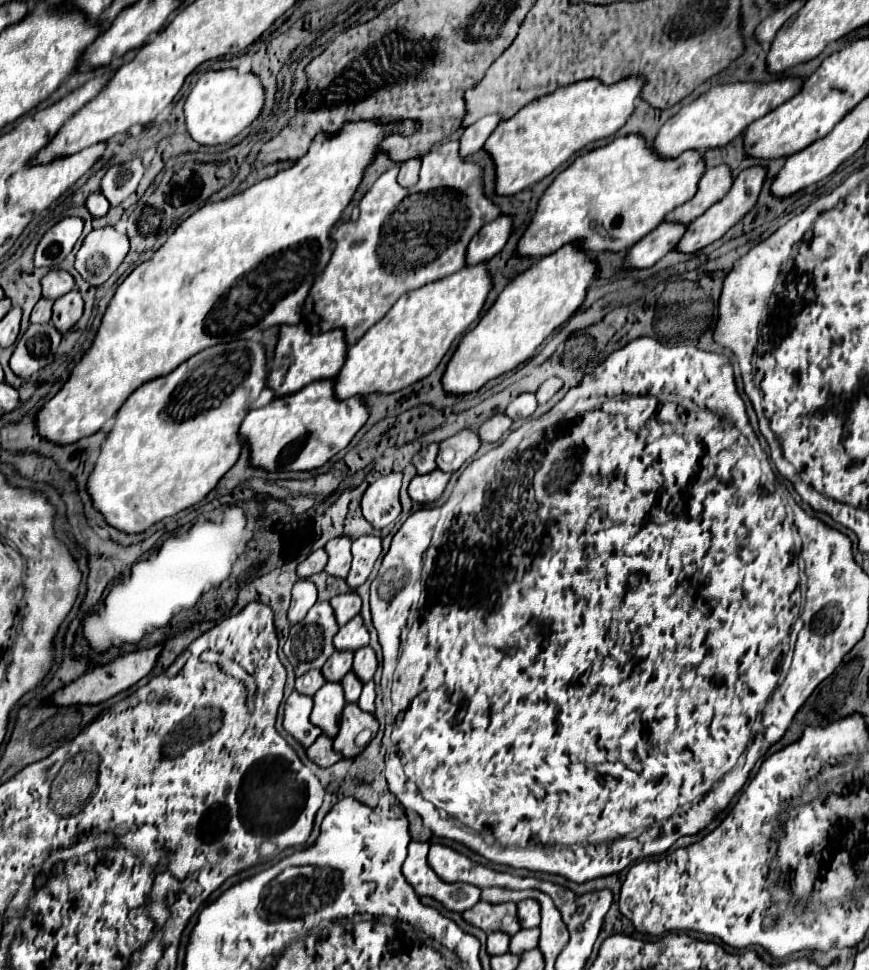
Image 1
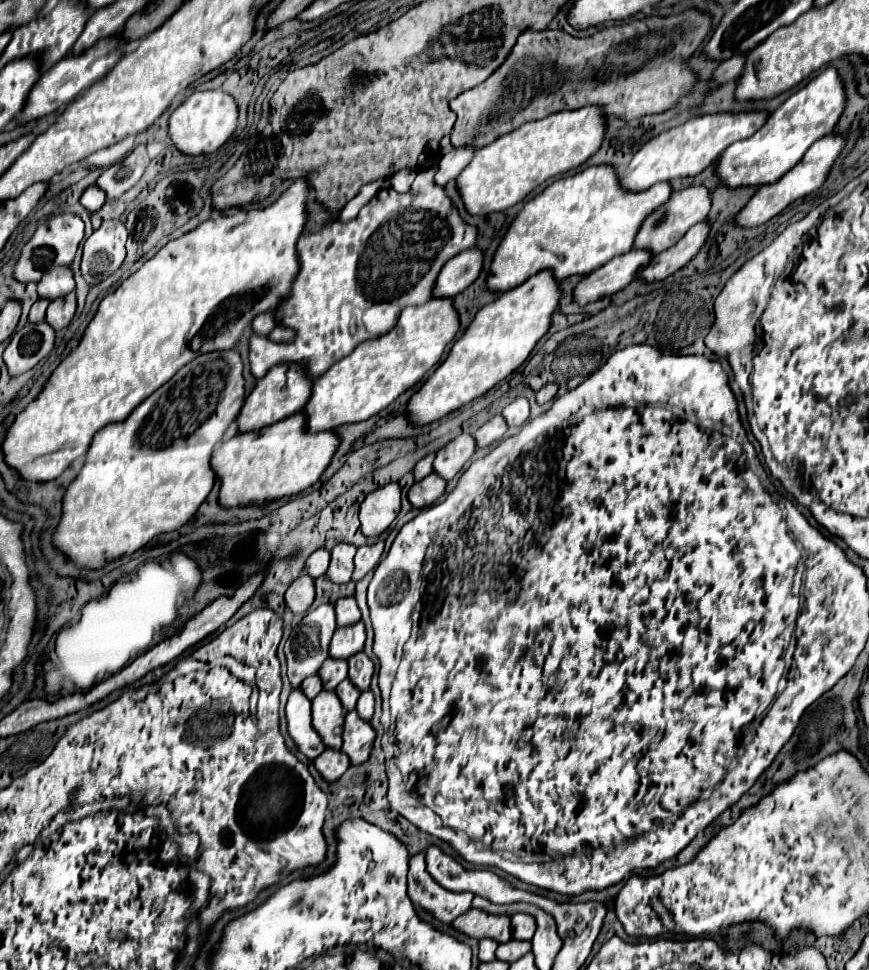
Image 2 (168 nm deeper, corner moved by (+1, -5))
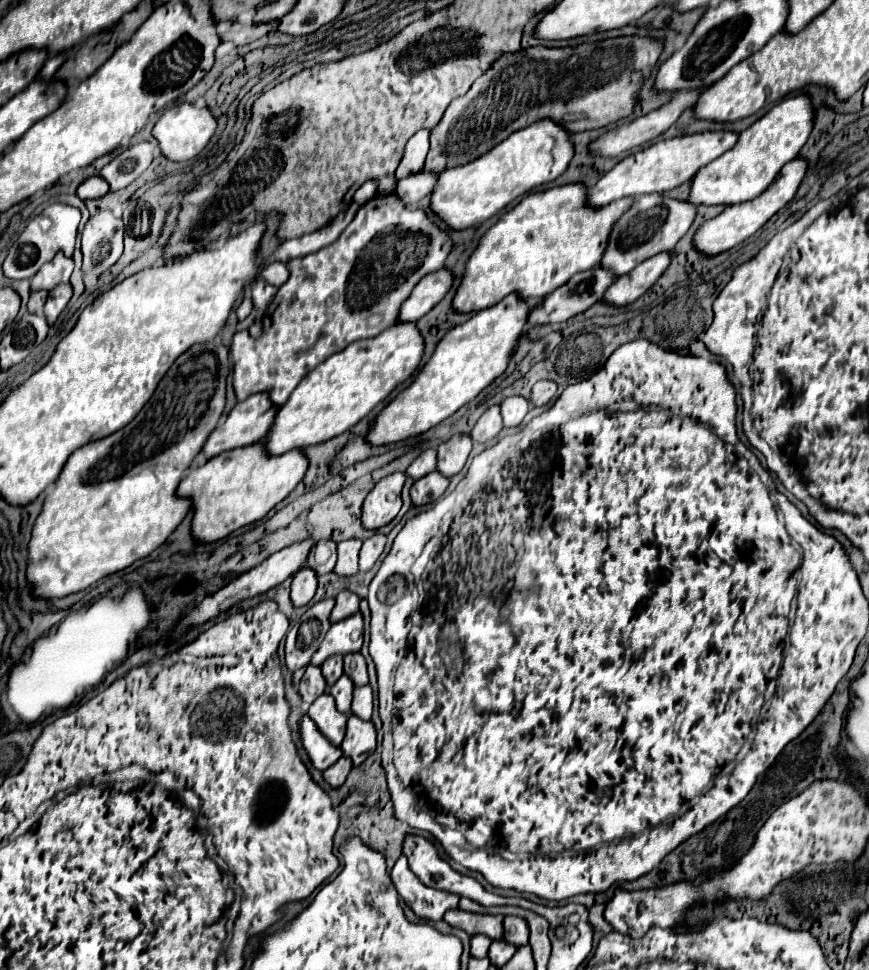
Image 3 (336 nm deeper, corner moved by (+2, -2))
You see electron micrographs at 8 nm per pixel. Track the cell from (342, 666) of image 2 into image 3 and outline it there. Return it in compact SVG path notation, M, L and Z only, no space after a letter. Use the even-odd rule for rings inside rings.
M331 656L323 662L321 666L323 676L327 680L327 686L331 688L331 684L335 684L341 676L343 676L343 656Z

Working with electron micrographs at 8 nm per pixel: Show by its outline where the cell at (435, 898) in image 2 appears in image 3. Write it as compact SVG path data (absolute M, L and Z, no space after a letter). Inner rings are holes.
M401 856L393 870L391 870L391 880L403 898L403 902L419 916L425 920L443 920L445 912L451 908L459 906L459 896L449 894L443 890L435 890L425 886L409 868L407 858Z

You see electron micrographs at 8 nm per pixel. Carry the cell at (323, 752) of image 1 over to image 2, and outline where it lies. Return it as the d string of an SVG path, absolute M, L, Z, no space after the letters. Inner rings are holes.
M326 749L316 761L314 761L318 773L326 779L326 781L338 781L346 769L350 767L350 759L348 755L344 755L342 751L334 751L334 749Z

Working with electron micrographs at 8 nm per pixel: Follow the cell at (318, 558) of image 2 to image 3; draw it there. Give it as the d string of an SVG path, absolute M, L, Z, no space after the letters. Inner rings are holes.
M333 540L317 542L307 556L307 566L313 568L319 576L331 572L335 568L335 562L337 562L337 550L335 548L337 548L337 544Z

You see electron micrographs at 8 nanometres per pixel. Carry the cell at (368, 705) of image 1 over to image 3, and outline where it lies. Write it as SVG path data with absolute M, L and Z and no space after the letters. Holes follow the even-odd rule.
M361 686L361 688L355 688L355 694L353 694L353 706L351 706L353 714L361 716L363 720L369 720L371 718L371 710L373 710L373 690L371 686Z

